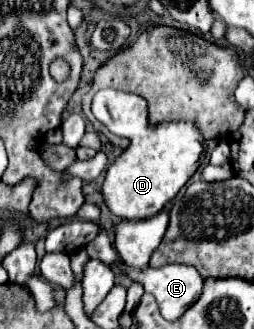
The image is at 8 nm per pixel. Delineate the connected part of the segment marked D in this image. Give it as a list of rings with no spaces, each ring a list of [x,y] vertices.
[[[113,88],[99,90],[93,98],[93,116],[109,130],[131,140],[129,148],[107,168],[103,182],[105,206],[119,218],[143,220],[151,218],[171,202],[177,192],[187,184],[201,164],[203,136],[195,124],[169,122],[151,128],[147,122],[147,102],[137,94],[119,92]]]

